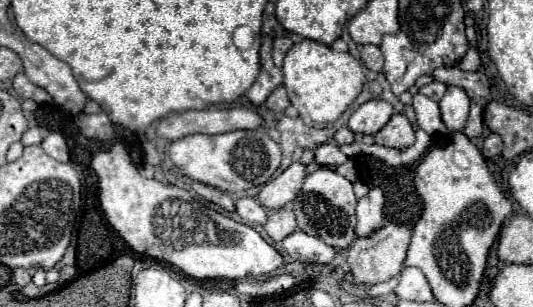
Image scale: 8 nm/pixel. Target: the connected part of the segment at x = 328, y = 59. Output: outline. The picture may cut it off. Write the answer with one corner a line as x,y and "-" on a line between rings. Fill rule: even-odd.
312,39
296,43
286,53
282,71
290,103
310,127
330,127
352,105
366,83
366,73
362,73
360,63
350,53
336,53
328,45

